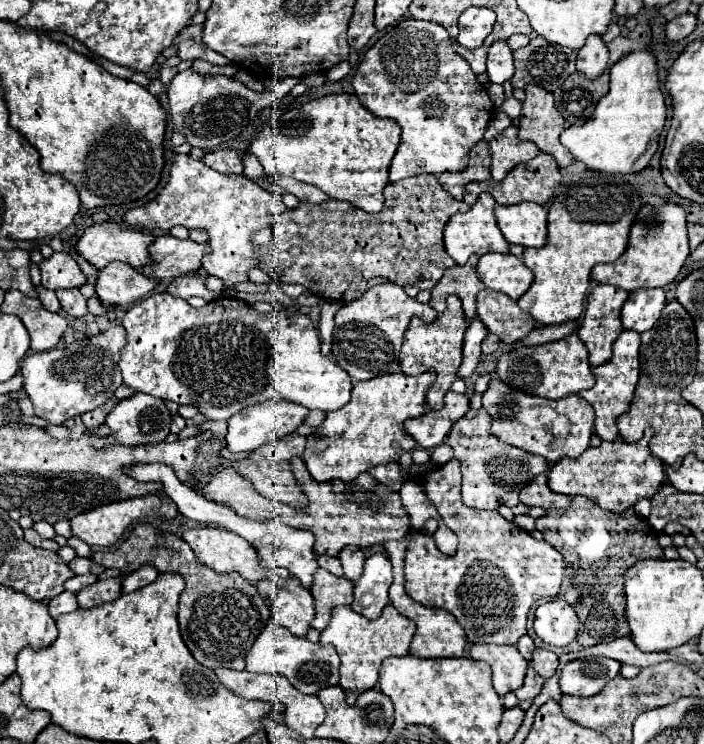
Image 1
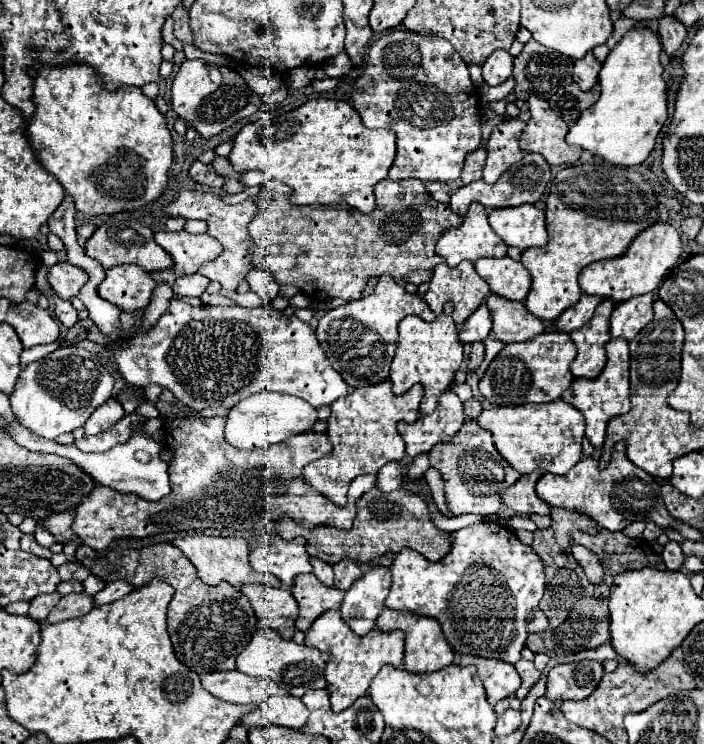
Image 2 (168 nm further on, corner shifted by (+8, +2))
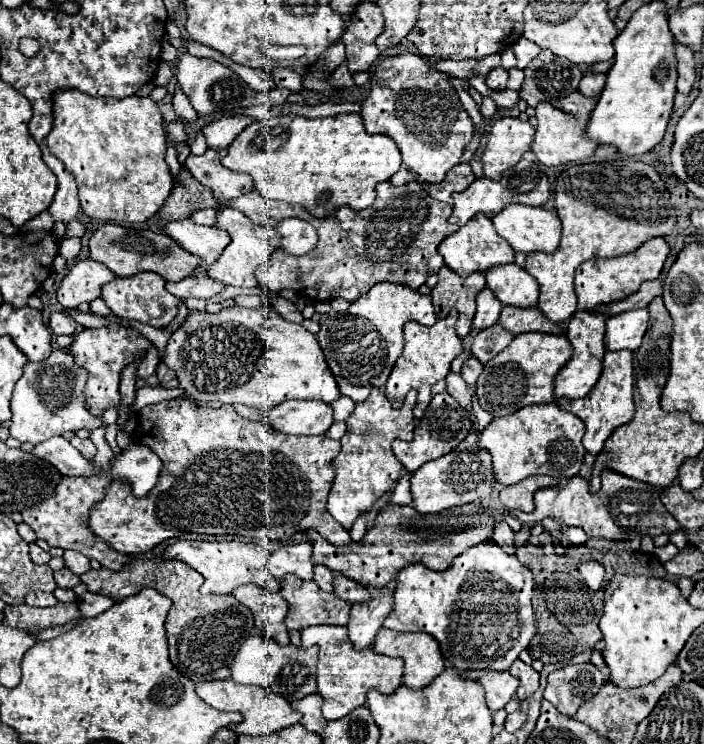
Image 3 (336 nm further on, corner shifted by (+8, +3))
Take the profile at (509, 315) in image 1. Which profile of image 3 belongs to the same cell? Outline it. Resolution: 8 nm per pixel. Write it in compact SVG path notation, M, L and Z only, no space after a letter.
M504 305L498 323L510 331L512 335L520 335L526 331L542 331L542 333L560 333L560 327L552 321L548 321L538 307L528 307L528 309L520 309L520 307L512 307L512 305Z

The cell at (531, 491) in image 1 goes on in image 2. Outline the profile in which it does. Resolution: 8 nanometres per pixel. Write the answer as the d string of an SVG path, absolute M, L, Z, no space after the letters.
M534 470L532 474L520 476L516 484L512 484L504 494L502 494L502 502L516 514L522 516L530 516L530 514L550 514L550 506L544 506L544 500L538 498L538 494L534 492L536 482L540 480L544 472L542 470Z

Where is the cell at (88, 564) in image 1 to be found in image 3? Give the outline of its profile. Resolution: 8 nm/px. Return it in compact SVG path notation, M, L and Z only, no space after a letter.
M66 567L60 569L60 571L54 571L54 579L56 579L58 587L70 587L70 589L80 583L80 577L76 573L72 573L70 569L66 569Z

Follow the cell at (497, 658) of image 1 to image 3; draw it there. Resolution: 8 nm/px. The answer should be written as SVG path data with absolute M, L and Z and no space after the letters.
M480 669L480 671L464 671L462 675L478 681L484 687L486 701L492 711L502 709L514 697L514 691L518 687L518 679L510 671Z

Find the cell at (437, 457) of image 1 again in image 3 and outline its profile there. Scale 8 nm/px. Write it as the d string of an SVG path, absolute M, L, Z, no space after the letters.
M406 473L406 475L402 475L402 477L396 481L396 487L394 487L394 491L392 491L390 503L402 503L402 505L410 505L410 503L412 503L410 477L412 477L412 473Z

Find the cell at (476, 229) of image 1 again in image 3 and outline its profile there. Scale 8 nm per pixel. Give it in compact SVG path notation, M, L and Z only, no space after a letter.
M484 213L474 215L464 227L460 227L456 233L448 235L440 243L438 253L444 257L444 263L450 269L454 269L460 277L466 277L468 273L474 273L474 271L486 271L492 265L504 265L504 263L514 261L514 249L496 233L492 221Z

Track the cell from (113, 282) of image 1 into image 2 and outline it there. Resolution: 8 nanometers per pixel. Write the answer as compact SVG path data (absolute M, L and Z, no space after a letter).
M122 264L106 270L106 278L98 288L100 298L116 304L122 312L138 312L144 310L150 300L156 282L150 272L140 266Z

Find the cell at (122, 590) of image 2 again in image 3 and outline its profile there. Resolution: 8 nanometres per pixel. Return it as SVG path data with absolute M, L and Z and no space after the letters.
M86 591L82 597L78 597L78 607L82 611L82 617L90 617L90 615L94 617L94 615L110 609L112 603L114 603L112 597L90 593L90 591Z

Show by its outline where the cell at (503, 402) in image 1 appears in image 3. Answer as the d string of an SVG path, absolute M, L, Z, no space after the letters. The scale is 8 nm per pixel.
M558 403L528 405L512 415L494 419L480 433L478 445L492 453L496 481L500 481L502 485L514 485L532 475L570 479L578 473L586 455L586 449L582 445L584 429L584 421L570 411L560 409Z

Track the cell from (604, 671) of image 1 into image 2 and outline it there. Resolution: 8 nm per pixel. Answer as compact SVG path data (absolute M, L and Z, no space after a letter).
M582 660L576 664L560 664L548 672L546 698L552 702L584 700L600 684L604 668L596 660Z

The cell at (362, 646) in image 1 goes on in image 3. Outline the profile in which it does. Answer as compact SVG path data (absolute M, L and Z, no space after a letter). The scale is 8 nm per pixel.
M310 625L300 631L302 647L320 647L320 661L316 665L318 675L318 693L324 697L322 713L328 721L336 721L350 713L352 709L366 703L366 693L370 687L392 693L402 683L404 661L400 657L388 657L376 653L372 647L356 651L346 637L344 625Z

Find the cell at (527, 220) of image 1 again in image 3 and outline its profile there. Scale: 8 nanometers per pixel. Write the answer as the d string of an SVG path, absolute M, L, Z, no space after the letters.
M508 205L492 223L514 251L552 253L560 243L560 219L554 211L532 205Z

